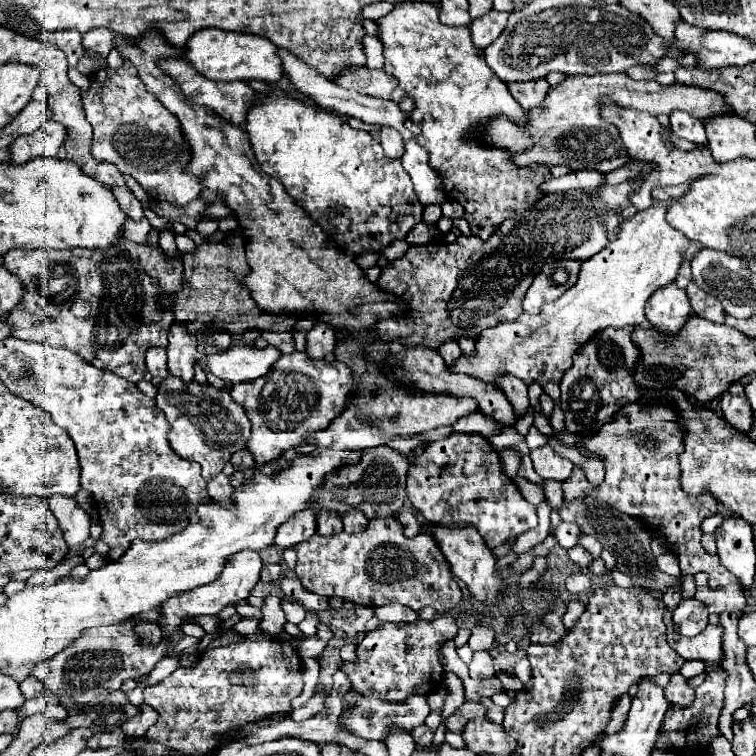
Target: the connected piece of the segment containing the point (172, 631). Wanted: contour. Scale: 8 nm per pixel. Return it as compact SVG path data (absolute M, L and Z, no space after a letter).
M240 551L232 557L228 557L228 561L226 561L226 565L216 581L212 581L208 585L200 585L200 587L184 591L184 593L176 593L176 597L170 597L168 601L164 601L164 605L160 609L162 617L156 623L160 625L164 635L172 637L180 631L180 625L184 623L186 617L218 615L226 605L238 603L250 595L250 591L260 581L260 569L262 569L262 561L260 561L260 555L256 551Z

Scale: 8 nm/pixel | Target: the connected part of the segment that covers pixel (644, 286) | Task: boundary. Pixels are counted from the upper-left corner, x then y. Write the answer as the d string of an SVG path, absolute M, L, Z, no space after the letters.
M688 185L656 187L652 191L654 205L638 211L634 217L622 221L616 241L610 241L600 253L582 263L578 281L560 299L542 307L538 315L522 313L516 321L498 323L482 331L476 341L474 357L460 357L454 369L486 383L494 383L500 375L520 377L530 383L560 383L566 369L572 367L572 357L596 333L606 327L642 325L646 321L644 305L652 293L678 277L678 269L688 249L688 237L668 225L664 213L672 197L680 197Z

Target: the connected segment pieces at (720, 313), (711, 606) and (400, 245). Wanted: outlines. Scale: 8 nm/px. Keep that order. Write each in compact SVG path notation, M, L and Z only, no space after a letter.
M694 281L688 283L686 293L688 293L690 305L692 305L692 309L694 309L694 313L696 313L698 317L704 317L704 319L714 321L714 323L724 323L726 311L722 309L720 301L716 301L716 297L704 293Z
M726 585L720 589L710 589L710 587L698 587L696 595L698 601L702 601L706 605L706 609L710 613L742 613L746 607L746 597L744 597L744 589L740 585Z
M392 241L388 247L382 249L382 257L386 257L388 261L392 261L392 259L396 259L396 257L402 257L408 247L410 247L410 245L408 245L406 241Z

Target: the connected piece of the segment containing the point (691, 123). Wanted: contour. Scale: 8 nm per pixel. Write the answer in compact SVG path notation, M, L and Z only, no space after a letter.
M674 111L670 115L670 127L672 127L674 135L678 135L682 139L688 139L688 141L694 141L698 145L706 145L704 125L700 121L696 121L696 117L692 117L690 113Z

